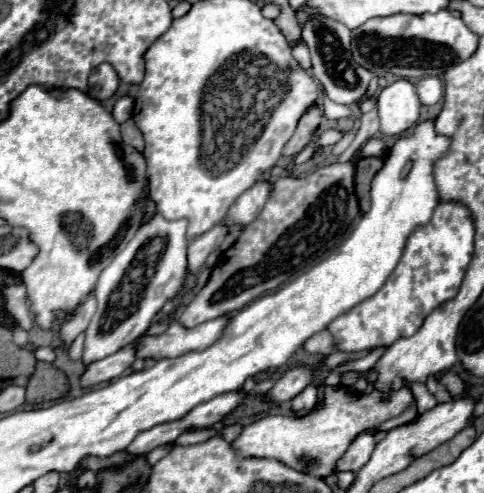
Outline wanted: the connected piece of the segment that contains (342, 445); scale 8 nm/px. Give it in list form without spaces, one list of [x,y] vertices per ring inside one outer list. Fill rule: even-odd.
[[[326,387],[324,407],[302,415],[302,417],[264,417],[242,429],[242,433],[232,441],[232,447],[240,457],[266,457],[276,459],[296,471],[310,473],[314,477],[334,475],[336,461],[346,453],[350,443],[364,429],[376,427],[378,423],[400,415],[412,401],[412,393],[408,389],[394,391],[388,401],[380,399],[378,391],[372,391],[368,397],[356,397],[344,389]]]

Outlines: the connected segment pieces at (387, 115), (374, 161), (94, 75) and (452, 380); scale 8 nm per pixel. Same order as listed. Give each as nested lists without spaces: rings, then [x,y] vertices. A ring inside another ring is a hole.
[[[400,79],[378,95],[380,113],[380,133],[388,137],[398,137],[400,133],[412,129],[420,117],[420,99],[410,81]]]
[[[362,157],[356,161],[356,195],[362,211],[368,211],[370,207],[370,183],[382,163],[384,161],[380,157]]]
[[[100,63],[100,67],[96,67],[90,73],[90,81],[88,83],[90,83],[90,87],[88,87],[90,97],[98,99],[98,101],[104,101],[104,99],[114,95],[116,87],[118,87],[118,75],[116,75],[112,65]]]
[[[448,371],[448,373],[442,375],[440,381],[446,385],[446,389],[452,393],[452,397],[460,397],[464,393],[464,383],[462,383],[462,379],[456,373]]]

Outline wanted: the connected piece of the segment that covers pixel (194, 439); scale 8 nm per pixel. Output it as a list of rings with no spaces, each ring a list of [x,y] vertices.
[[[204,429],[204,431],[190,431],[190,433],[180,435],[180,437],[174,441],[174,445],[194,445],[194,443],[202,443],[202,441],[210,439],[214,433],[216,433],[216,431],[212,431],[212,429]]]

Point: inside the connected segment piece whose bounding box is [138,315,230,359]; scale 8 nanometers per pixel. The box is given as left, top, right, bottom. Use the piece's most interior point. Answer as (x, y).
(176, 341)

